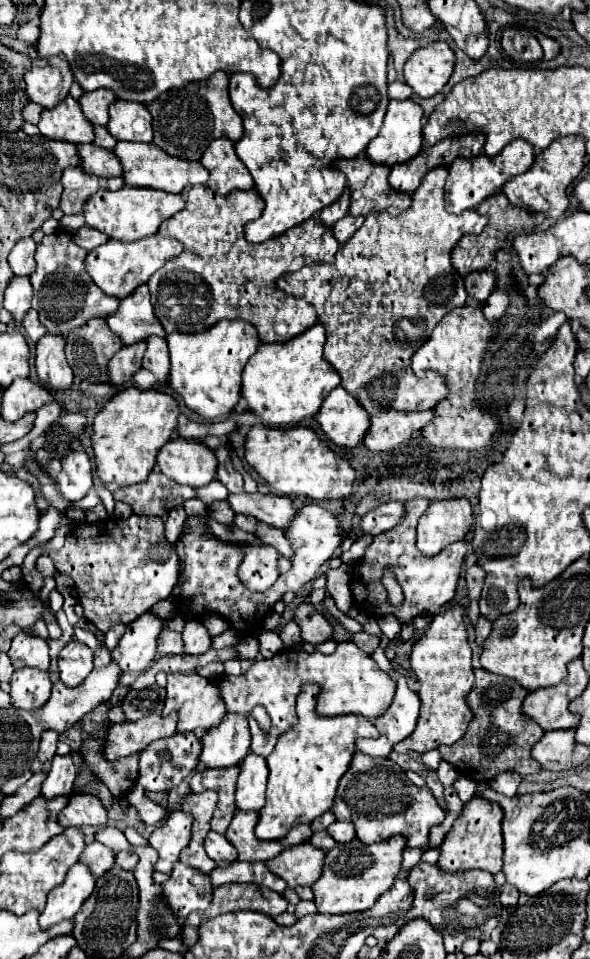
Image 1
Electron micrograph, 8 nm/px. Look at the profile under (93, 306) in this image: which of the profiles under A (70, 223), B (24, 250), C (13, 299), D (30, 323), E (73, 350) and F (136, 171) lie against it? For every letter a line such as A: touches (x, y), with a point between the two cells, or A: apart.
A: touches (65, 232)
B: touches (34, 259)
C: touches (32, 290)
D: touches (39, 319)
E: touches (84, 324)
F: apart

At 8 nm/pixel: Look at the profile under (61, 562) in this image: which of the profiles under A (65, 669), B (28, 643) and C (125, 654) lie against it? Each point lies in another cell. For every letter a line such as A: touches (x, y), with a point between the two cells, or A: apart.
A: apart
B: apart
C: touches (137, 617)

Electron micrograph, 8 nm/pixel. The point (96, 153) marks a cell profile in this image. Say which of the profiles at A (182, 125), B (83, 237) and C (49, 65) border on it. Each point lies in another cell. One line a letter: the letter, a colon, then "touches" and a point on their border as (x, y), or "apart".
A: apart
B: apart
C: apart

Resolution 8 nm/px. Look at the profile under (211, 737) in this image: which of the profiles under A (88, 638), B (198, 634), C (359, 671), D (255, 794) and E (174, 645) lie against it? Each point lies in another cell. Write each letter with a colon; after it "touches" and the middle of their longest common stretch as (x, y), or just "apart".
A: apart
B: apart
C: touches (248, 725)
D: touches (244, 758)
E: apart

